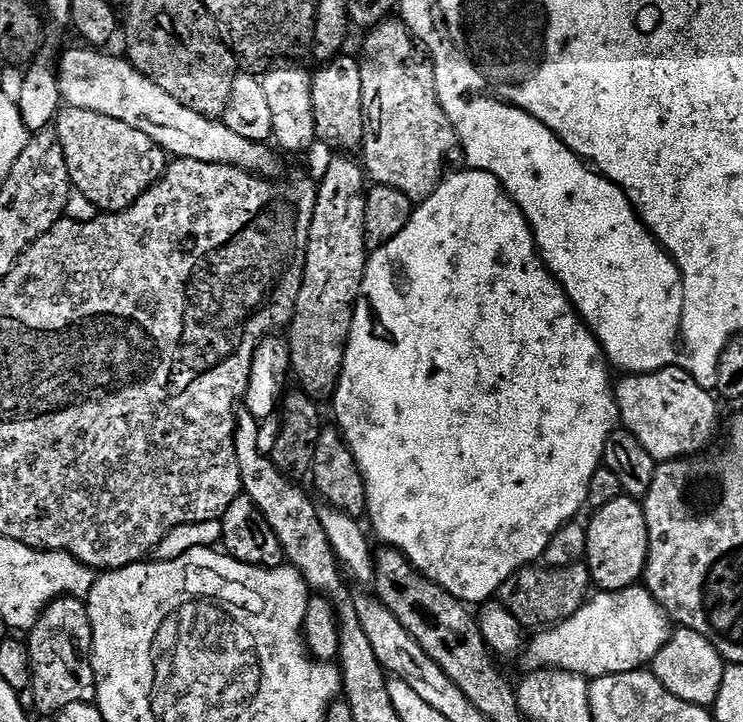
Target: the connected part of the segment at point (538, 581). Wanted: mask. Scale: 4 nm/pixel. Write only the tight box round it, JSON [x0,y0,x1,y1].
[498,562,591,630]

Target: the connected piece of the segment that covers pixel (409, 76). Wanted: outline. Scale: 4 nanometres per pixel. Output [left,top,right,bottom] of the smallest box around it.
[360,19,454,202]

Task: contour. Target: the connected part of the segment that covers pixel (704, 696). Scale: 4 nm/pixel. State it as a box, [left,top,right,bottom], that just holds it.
[650,627,725,706]

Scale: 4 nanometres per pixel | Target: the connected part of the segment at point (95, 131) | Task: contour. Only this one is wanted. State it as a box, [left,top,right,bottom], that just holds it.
[54,106,170,214]

